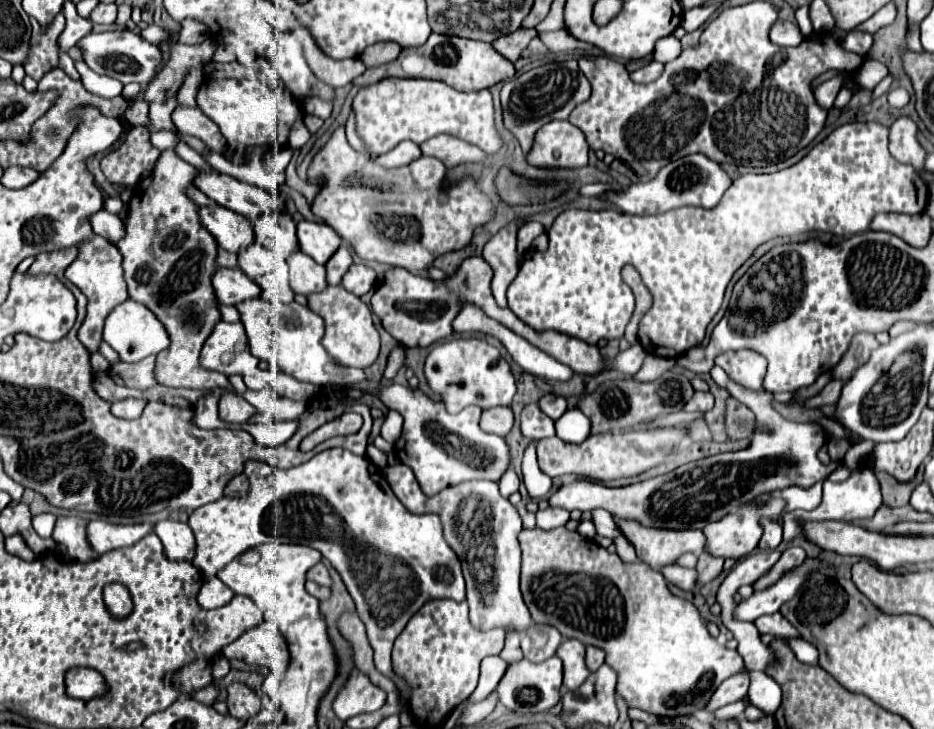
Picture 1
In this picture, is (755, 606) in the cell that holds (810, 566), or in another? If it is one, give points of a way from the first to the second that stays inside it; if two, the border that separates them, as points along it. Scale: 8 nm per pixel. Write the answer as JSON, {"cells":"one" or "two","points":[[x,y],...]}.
{"cells":"one","points":[[760,598]]}

